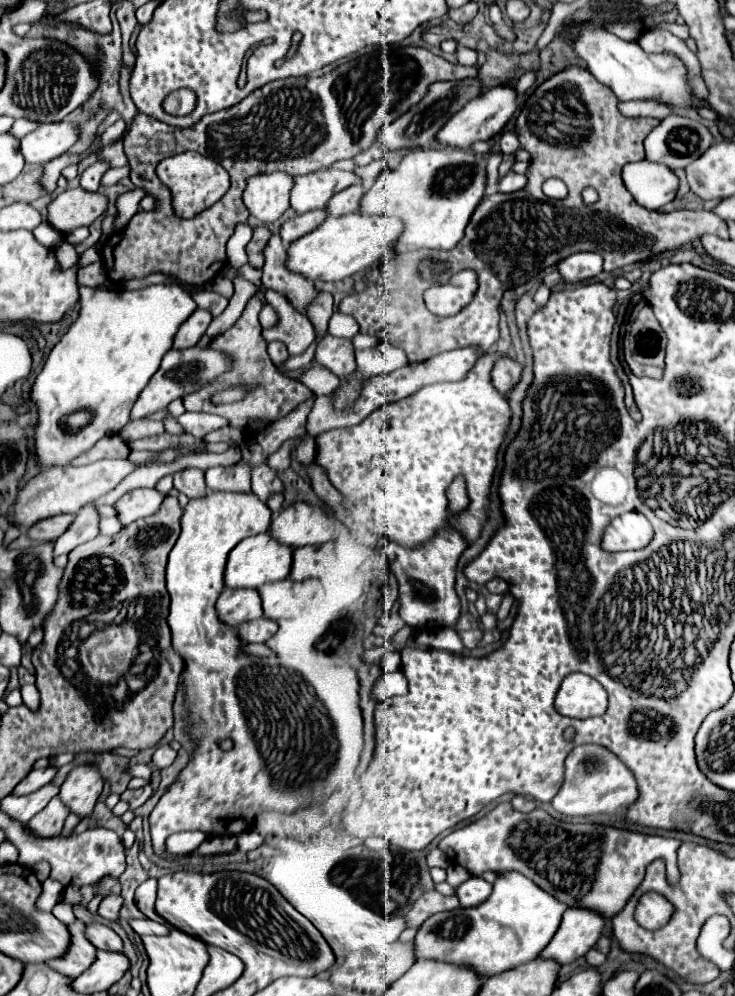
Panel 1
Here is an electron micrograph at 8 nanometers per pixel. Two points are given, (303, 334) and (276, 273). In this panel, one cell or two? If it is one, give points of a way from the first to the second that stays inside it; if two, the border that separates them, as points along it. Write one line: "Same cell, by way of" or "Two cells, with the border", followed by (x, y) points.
Two cells, with the border (266, 289), (272, 288), (284, 294), (292, 302), (293, 307), (297, 308), (297, 311), (305, 313)

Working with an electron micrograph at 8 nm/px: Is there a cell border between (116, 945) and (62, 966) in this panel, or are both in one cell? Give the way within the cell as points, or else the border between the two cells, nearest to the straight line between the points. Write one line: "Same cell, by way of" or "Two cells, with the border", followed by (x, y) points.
Two cells, with the border (87, 925), (85, 929), (85, 935), (97, 949)

